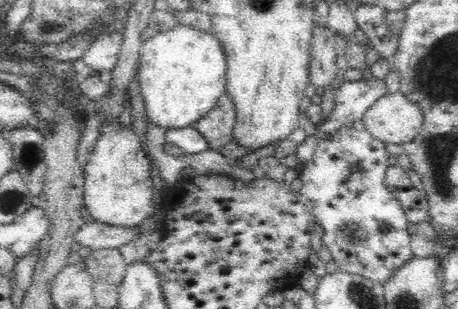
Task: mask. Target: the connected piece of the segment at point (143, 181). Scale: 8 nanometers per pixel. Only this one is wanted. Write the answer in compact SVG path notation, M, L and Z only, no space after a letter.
M105 120L105 125L98 133L98 141L90 155L89 160L83 167L85 180L83 187L83 200L88 221L105 223L116 227L136 227L146 219L152 217L157 210L157 204L153 199L153 182L150 176L150 162L146 149L142 147L142 139L132 130L131 125L121 127L116 120Z

